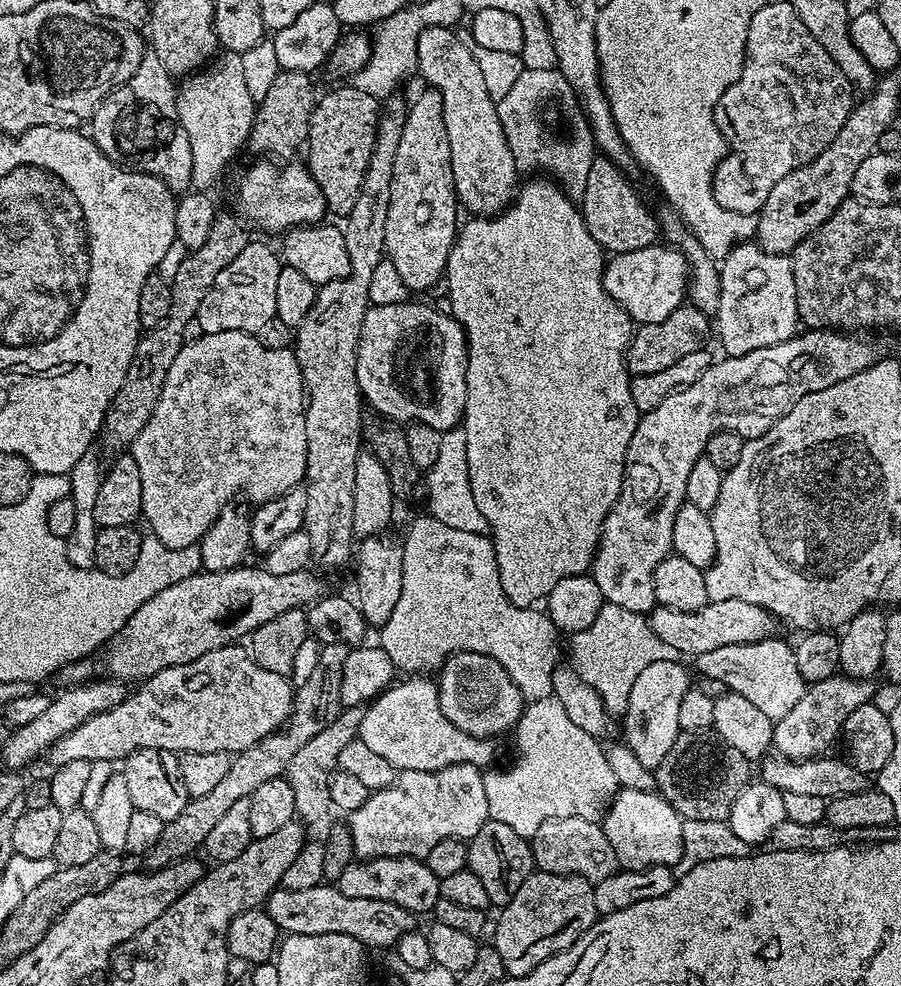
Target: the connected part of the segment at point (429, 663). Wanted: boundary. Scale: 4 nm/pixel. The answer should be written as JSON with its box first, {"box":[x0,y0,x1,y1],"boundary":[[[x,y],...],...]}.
{"box":[379,514,560,701],"boundary":[[[423,514],[408,528],[408,537],[403,537],[402,547],[404,550],[404,565],[402,566],[402,595],[398,597],[398,606],[394,606],[394,614],[390,614],[390,618],[379,629],[380,640],[379,647],[386,650],[386,654],[390,654],[390,662],[394,662],[394,666],[404,674],[424,674],[427,668],[433,670],[439,669],[448,657],[453,656],[456,652],[473,652],[474,654],[484,654],[490,658],[494,658],[494,662],[498,662],[498,666],[502,666],[502,670],[506,670],[506,674],[510,674],[510,678],[514,682],[514,686],[518,686],[518,690],[524,696],[525,701],[532,701],[540,698],[546,698],[552,695],[552,679],[554,678],[554,670],[558,666],[556,660],[560,656],[560,644],[556,641],[558,630],[552,624],[552,619],[548,617],[547,611],[538,609],[536,606],[519,608],[514,606],[514,602],[510,602],[510,598],[506,598],[506,594],[502,590],[502,582],[498,578],[498,562],[496,561],[496,551],[492,545],[491,535],[474,534],[470,530],[458,530],[454,526],[446,526],[442,522],[438,522],[431,514]]]}

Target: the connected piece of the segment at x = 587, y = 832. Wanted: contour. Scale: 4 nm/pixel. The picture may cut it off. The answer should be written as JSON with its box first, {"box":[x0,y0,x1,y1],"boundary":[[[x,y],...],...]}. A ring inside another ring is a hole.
{"box":[530,818,618,886],"boundary":[[[550,818],[534,831],[530,843],[533,865],[541,872],[580,876],[595,886],[618,870],[614,846],[610,846],[610,838],[606,838],[603,827],[595,819]]]}

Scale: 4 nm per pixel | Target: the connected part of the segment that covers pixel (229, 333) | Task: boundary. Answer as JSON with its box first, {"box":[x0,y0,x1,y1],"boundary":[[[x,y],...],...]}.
{"box":[130,330,308,548],"boundary":[[[226,330],[225,332],[205,332],[197,335],[197,340],[189,339],[182,346],[182,350],[178,350],[178,358],[174,358],[174,366],[170,366],[170,374],[166,374],[166,386],[162,386],[162,394],[158,398],[158,406],[154,406],[154,414],[150,414],[150,422],[146,422],[146,426],[142,426],[142,430],[138,434],[138,438],[134,438],[130,454],[134,458],[134,462],[138,462],[138,475],[142,478],[142,516],[150,527],[151,535],[157,536],[158,539],[166,546],[171,548],[191,548],[199,545],[200,539],[206,534],[206,530],[210,530],[212,523],[220,516],[221,510],[225,508],[226,502],[231,496],[236,496],[239,492],[245,492],[250,499],[253,500],[253,505],[259,506],[265,504],[268,500],[278,498],[282,494],[286,494],[289,490],[297,487],[304,480],[304,471],[308,465],[308,447],[306,446],[306,414],[304,413],[304,405],[306,403],[306,393],[304,391],[304,378],[300,363],[296,357],[295,351],[291,347],[288,348],[267,348],[262,341],[251,332],[235,332],[234,330]]]}

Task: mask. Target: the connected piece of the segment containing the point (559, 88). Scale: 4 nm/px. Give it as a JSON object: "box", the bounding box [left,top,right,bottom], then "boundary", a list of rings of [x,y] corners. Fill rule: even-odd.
{"box":[497,68,596,201],"boundary":[[[525,68],[512,85],[510,91],[497,101],[499,121],[502,122],[503,133],[510,143],[515,164],[521,172],[530,170],[546,170],[551,168],[551,175],[572,200],[583,201],[586,192],[587,177],[596,155],[595,140],[591,128],[579,109],[573,87],[562,76],[558,68],[550,70],[532,70]],[[552,98],[557,98],[563,114],[566,116],[567,136],[556,136],[546,128],[540,114],[542,108]]]}

